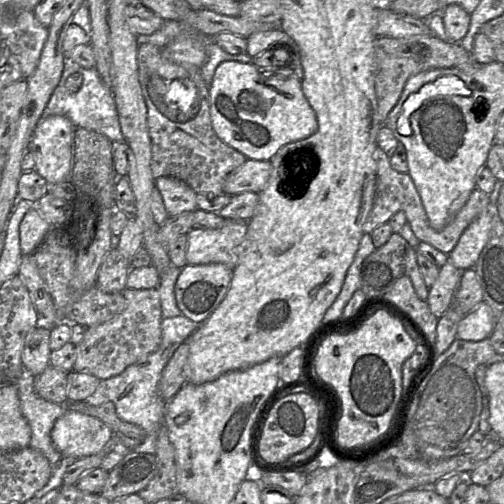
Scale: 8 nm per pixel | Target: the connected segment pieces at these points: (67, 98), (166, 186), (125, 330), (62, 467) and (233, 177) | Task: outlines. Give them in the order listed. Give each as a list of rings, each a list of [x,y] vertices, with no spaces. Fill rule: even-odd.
[[[65,58],[61,79],[52,93],[42,117],[51,115],[66,117],[74,127],[81,127],[101,133],[111,142],[124,142],[113,92],[102,81],[96,68],[85,69],[74,61]],[[74,73],[79,73],[82,76],[82,84],[77,91],[70,92],[66,88],[65,83],[67,78]]]
[[[159,177],[155,180],[155,187],[162,195],[169,216],[199,209],[196,203],[197,193],[184,181],[175,177]]]
[[[126,288],[121,293],[125,298],[125,309],[106,322],[87,327],[82,341],[75,345],[76,360],[73,366],[74,371],[93,375],[100,380],[108,379],[119,375],[128,366],[138,362],[141,358],[146,358],[159,348],[162,340],[161,322],[163,317],[158,288]]]
[[[24,368],[21,377],[16,381],[18,395],[20,400],[20,408],[24,418],[27,420],[31,428],[30,447],[42,452],[51,464],[52,472],[47,484],[36,492],[34,499],[42,498],[46,493],[53,489],[60,489],[63,485],[63,476],[67,468],[75,462],[72,457],[63,457],[53,446],[51,440],[51,431],[55,421],[61,417],[67,409],[62,405],[49,402],[39,397],[34,391],[34,379],[28,370]]]
[[[247,159],[225,178],[224,194],[233,196],[242,192],[260,193],[267,185],[271,169],[270,160]]]

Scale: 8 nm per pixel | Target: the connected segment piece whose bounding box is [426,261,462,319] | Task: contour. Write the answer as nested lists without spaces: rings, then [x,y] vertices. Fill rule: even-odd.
[[[449,261],[440,267],[438,278],[429,288],[426,300],[430,311],[438,319],[453,304],[453,297],[460,283],[461,276],[462,271]]]

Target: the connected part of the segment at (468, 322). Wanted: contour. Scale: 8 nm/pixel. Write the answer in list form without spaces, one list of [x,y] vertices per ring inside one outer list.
[[[481,302],[460,321],[457,338],[465,341],[481,341],[489,338],[495,325],[491,308]]]

